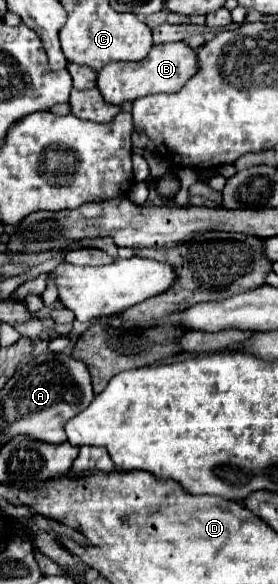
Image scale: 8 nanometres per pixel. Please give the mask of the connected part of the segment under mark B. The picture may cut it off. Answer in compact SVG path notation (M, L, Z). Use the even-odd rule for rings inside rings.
M183 42L155 44L151 52L141 62L113 62L97 72L97 88L107 104L133 102L135 98L143 98L159 92L177 92L183 84L197 72L195 50Z

